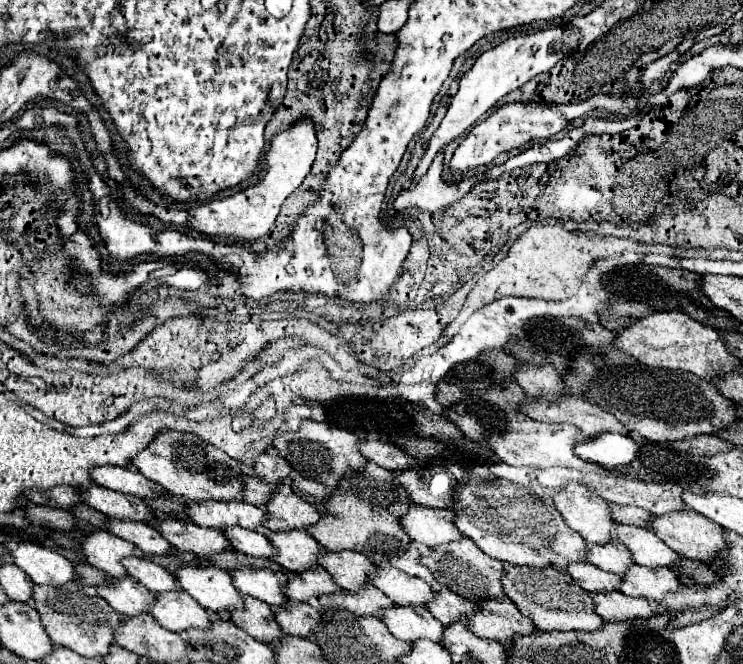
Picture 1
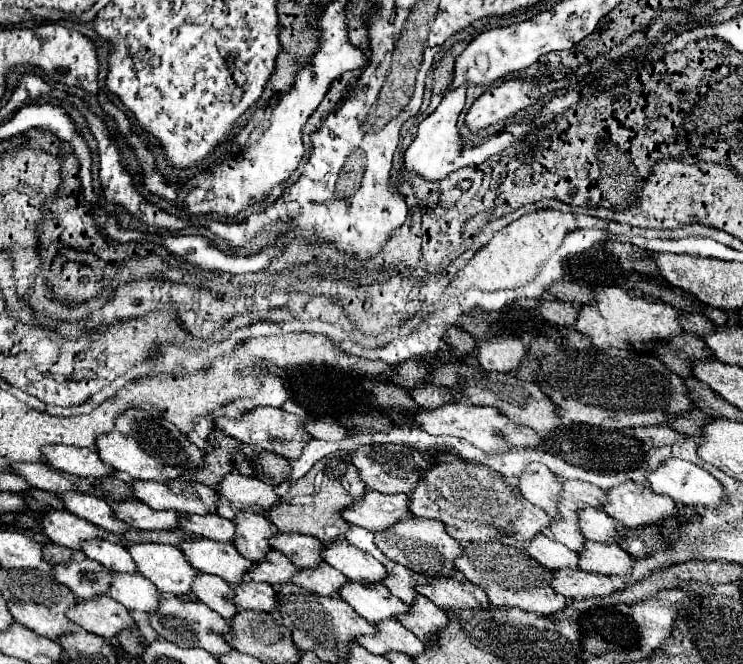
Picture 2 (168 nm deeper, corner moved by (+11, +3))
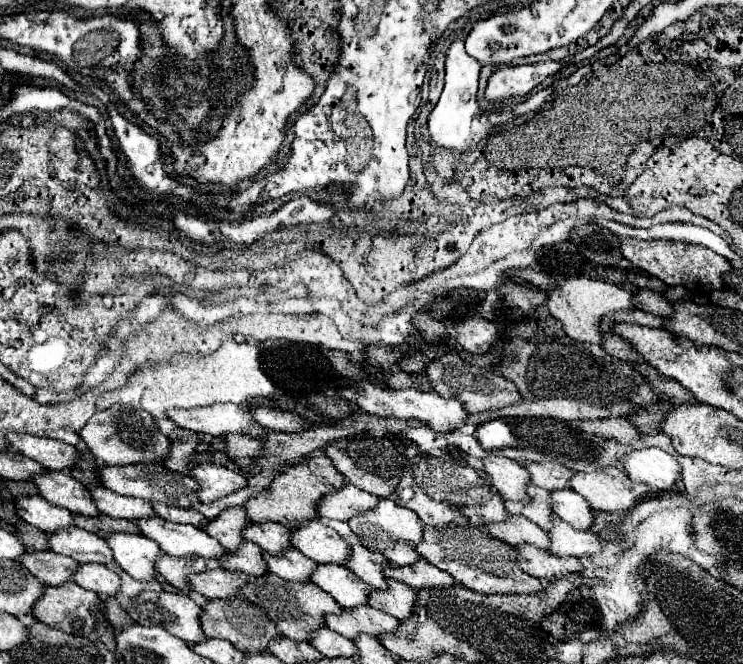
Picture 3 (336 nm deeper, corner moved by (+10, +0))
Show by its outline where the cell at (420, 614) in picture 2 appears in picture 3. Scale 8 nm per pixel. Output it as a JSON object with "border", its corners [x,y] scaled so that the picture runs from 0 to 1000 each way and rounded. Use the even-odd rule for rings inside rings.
{"border":[[[522,872],[522,887],[520,890],[501,890],[495,908],[501,914],[506,914],[509,920],[530,926],[538,935],[546,935],[557,923],[560,890],[546,884],[544,878]]]}

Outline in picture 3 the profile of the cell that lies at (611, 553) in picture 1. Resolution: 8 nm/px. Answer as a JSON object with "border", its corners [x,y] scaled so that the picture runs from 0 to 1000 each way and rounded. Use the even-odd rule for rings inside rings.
{"border":[[[711,730],[711,745],[716,748],[716,758],[705,761],[703,776],[713,785],[719,785],[729,800],[740,803],[740,788],[746,779],[746,770],[740,764],[740,742],[729,739],[721,730]]]}

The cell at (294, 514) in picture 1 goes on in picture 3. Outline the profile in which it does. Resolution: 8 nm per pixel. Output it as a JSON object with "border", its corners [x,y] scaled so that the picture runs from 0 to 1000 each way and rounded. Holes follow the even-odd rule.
{"border":[[[285,697],[264,700],[258,706],[258,718],[269,727],[266,748],[277,761],[331,733],[331,718],[323,709],[310,709],[299,700],[285,700]]]}

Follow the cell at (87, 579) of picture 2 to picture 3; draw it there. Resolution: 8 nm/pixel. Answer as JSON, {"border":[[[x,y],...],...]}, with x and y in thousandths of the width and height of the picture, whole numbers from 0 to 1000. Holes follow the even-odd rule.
{"border":[[[57,830],[57,833],[35,833],[30,836],[27,848],[57,878],[62,881],[83,881],[97,875],[100,860],[105,860],[105,848],[94,839],[83,839],[73,830]]]}

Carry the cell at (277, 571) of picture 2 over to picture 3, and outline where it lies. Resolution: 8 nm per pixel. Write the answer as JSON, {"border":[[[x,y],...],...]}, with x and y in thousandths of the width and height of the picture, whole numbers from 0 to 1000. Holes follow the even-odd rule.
{"border":[[[328,815],[326,824],[315,833],[307,833],[304,842],[296,845],[296,851],[307,860],[326,860],[331,866],[342,866],[342,869],[353,869],[361,863],[358,854],[358,842],[355,842],[355,830],[336,815]]]}

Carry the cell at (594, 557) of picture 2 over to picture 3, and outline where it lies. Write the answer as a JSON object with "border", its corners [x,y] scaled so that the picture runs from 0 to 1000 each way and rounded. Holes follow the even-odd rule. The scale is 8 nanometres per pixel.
{"border":[[[746,779],[746,794],[740,800],[740,833],[775,842],[799,842],[810,836],[808,809],[797,800],[775,800],[754,779]]]}

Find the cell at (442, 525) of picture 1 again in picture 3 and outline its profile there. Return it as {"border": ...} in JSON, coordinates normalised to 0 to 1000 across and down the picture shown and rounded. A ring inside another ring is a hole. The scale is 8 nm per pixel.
{"border":[[[466,727],[460,736],[433,748],[428,758],[428,770],[439,782],[468,785],[476,776],[485,776],[487,770],[498,770],[498,764],[506,764],[509,752],[511,748],[485,739],[474,727]]]}

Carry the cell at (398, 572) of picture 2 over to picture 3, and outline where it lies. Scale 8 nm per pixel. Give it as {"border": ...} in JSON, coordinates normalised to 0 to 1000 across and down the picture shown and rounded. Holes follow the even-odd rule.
{"border":[[[476,818],[474,839],[466,848],[466,854],[474,857],[490,878],[501,881],[503,887],[511,887],[511,890],[520,887],[517,860],[520,860],[520,854],[525,854],[525,845],[517,836],[498,830],[495,824],[490,824],[485,818]]]}

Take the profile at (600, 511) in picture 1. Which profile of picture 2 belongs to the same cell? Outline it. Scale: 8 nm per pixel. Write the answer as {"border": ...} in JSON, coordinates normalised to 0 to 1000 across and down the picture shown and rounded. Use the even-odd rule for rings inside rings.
{"border":[[[715,696],[707,702],[704,714],[696,726],[699,741],[720,762],[734,768],[739,777],[750,777],[750,753],[755,741],[755,729],[750,729],[750,717],[731,699]]]}

